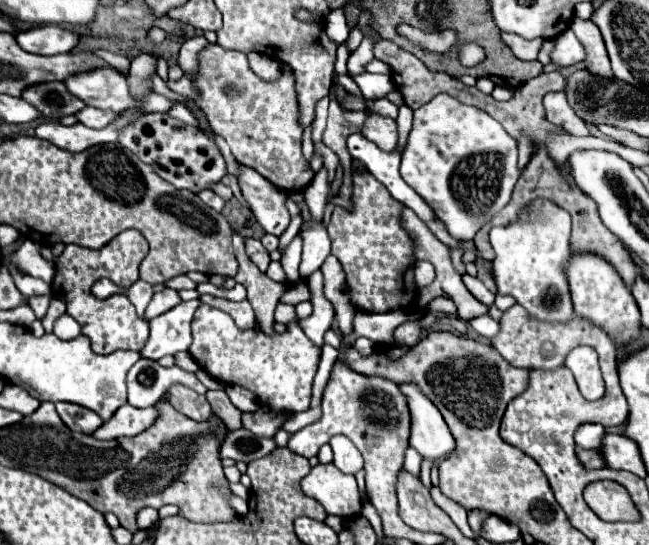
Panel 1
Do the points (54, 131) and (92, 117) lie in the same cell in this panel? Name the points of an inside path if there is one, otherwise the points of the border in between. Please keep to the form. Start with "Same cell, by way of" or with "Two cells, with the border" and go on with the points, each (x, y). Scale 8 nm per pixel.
Two cells, with the border (79, 121), (84, 126), (100, 129), (109, 126), (112, 122), (115, 122), (115, 119), (119, 118), (119, 113)

